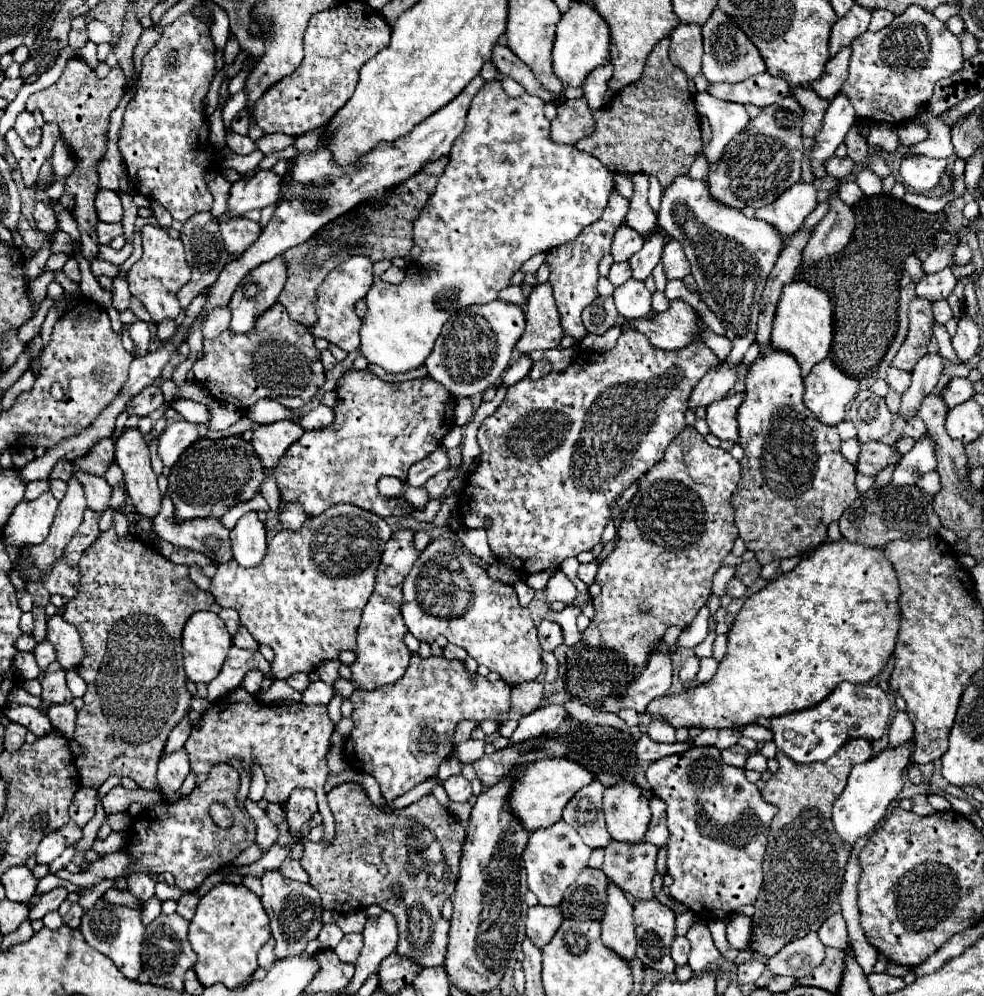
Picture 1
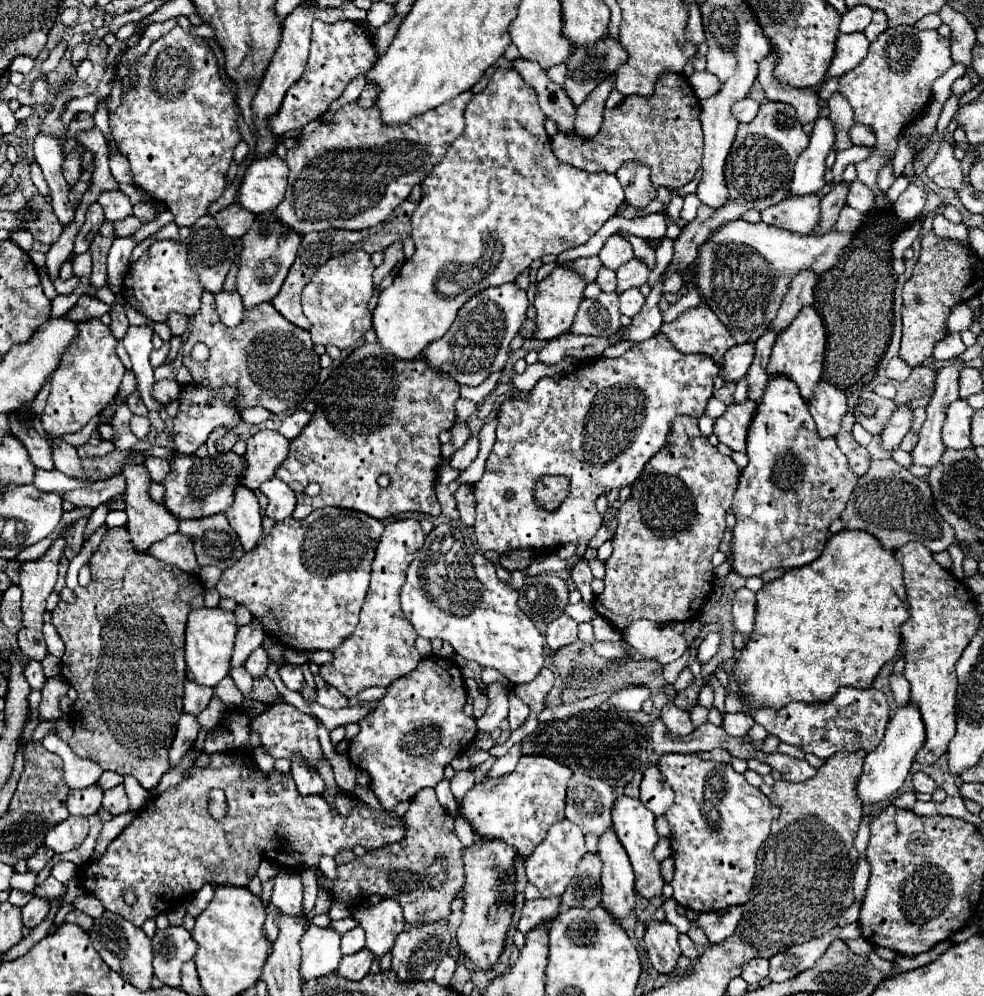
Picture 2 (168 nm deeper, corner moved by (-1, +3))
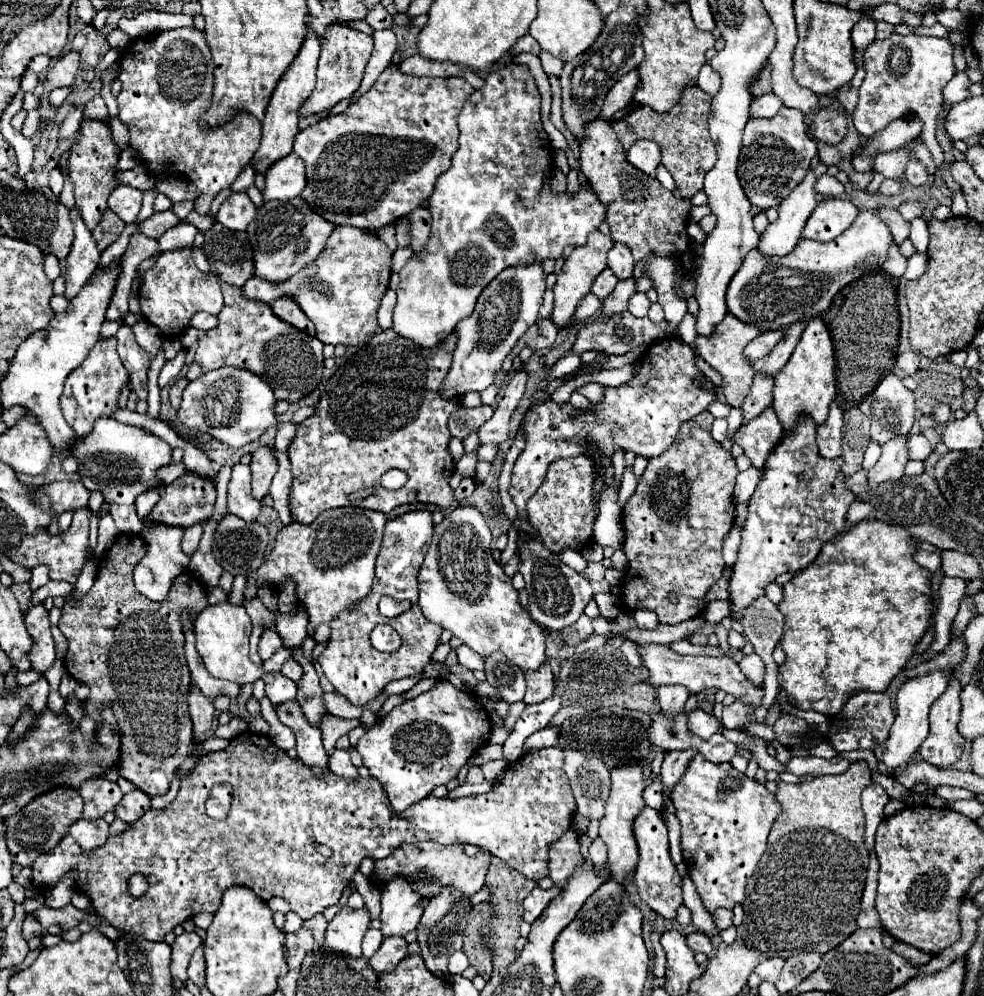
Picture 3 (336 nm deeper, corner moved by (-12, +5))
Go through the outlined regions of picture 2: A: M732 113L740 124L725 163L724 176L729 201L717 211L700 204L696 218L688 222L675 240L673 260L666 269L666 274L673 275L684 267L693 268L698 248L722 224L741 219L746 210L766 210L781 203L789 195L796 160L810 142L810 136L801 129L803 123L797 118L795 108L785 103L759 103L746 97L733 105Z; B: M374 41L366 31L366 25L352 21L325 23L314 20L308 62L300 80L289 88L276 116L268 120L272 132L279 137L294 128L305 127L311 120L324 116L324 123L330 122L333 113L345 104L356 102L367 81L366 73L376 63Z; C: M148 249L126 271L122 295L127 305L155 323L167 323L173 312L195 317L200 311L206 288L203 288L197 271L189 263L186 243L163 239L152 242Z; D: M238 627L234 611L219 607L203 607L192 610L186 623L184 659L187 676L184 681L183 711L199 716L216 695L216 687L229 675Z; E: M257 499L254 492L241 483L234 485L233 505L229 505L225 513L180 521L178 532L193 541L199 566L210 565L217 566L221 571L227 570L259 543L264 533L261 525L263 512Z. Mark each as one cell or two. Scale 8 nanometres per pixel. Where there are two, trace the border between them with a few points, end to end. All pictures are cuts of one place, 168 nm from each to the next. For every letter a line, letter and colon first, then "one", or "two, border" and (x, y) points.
A: two, border (762, 103), (750, 121), (740, 123)
B: two, border (365, 74), (360, 73), (341, 92), (328, 106), (325, 115)
C: one
D: two, border (187, 676), (206, 686), (215, 687)
E: two, border (224, 513), (228, 524), (236, 533), (242, 547), (246, 551)

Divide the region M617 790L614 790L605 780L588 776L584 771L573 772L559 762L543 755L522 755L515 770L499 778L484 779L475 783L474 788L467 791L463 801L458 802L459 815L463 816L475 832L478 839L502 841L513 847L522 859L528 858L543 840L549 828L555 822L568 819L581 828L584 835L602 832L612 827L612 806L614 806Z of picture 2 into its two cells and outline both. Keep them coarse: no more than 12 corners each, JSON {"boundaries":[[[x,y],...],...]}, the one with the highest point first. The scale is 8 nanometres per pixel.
{"boundaries":[[[522,755],[458,802],[478,839],[528,858],[566,819],[569,768]],[[570,776],[564,814],[584,835],[612,827],[617,790]]]}

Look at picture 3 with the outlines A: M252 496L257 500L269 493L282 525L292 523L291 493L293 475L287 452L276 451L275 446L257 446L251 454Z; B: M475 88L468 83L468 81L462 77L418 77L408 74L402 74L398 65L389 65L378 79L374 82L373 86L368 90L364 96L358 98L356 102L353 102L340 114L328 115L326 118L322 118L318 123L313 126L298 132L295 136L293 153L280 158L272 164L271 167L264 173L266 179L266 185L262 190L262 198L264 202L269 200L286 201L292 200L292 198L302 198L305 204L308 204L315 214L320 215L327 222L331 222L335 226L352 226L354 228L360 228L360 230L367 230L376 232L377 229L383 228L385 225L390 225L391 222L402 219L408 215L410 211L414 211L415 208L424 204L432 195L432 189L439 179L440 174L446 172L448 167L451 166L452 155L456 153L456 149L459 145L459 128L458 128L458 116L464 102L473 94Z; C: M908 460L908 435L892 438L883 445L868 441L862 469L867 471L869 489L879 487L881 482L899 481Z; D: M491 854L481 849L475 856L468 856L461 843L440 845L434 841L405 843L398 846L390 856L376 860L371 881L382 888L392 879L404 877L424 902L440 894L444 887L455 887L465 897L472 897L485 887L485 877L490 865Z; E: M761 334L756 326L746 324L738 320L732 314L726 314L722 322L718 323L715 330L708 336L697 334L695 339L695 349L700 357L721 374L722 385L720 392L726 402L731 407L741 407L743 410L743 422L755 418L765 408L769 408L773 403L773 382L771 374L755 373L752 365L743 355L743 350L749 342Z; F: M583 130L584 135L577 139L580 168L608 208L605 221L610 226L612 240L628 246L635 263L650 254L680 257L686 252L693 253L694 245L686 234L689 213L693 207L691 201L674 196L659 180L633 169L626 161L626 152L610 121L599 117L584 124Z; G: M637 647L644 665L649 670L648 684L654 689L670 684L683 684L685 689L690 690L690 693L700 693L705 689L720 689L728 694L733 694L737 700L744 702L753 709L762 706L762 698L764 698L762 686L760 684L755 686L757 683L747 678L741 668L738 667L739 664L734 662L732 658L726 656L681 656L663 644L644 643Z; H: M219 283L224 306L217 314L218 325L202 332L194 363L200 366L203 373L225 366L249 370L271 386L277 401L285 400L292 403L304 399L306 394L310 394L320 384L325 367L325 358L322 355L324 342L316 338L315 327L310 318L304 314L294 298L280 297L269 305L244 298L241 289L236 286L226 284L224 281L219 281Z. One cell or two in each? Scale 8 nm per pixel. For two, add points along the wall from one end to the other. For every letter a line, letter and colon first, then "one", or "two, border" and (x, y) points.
A: two, border (277, 451), (275, 453), (277, 469), (269, 483), (269, 492)
B: two, border (293, 153), (303, 162), (305, 172), (305, 186), (299, 196)
C: two, border (882, 445), (880, 455), (875, 464), (866, 470)
D: one
E: two, border (755, 373), (749, 390), (741, 407)
F: one
G: one
H: two, border (270, 305), (269, 307), (277, 317), (281, 317), (296, 328), (314, 335)

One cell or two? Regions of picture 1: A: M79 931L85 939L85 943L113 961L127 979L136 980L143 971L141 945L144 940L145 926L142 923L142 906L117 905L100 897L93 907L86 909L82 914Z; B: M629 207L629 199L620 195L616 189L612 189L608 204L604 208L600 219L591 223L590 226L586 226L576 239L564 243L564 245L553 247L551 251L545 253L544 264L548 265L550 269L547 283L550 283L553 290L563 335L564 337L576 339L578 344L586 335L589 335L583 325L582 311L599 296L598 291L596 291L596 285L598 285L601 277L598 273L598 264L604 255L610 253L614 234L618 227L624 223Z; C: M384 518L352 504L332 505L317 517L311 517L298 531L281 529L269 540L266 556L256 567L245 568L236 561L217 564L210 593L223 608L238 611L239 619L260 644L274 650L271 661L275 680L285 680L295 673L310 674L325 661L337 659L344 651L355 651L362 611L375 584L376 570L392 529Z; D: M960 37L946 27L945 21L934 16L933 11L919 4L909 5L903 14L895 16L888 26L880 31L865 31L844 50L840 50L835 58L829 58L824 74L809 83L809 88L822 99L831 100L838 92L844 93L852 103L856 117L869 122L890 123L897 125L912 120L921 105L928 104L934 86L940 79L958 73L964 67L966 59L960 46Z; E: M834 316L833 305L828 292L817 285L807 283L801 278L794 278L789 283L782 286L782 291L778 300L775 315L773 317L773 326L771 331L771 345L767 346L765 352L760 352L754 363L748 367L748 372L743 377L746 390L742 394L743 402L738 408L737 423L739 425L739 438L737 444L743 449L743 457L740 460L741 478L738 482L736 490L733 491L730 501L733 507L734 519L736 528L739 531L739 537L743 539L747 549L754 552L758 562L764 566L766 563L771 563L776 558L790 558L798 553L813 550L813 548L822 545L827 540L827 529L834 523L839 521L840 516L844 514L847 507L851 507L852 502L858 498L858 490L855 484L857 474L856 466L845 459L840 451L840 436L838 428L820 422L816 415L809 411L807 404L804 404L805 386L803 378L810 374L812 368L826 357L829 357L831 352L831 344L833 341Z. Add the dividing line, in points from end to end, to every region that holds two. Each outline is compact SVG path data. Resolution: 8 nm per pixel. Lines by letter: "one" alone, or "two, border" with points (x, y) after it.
A: one
B: one
C: one
D: two, border (849, 45), (850, 54), (848, 56), (847, 76), (839, 89), (840, 91)
E: two, border (771, 344), (781, 350), (787, 350), (793, 356), (799, 365), (800, 373), (803, 377)

